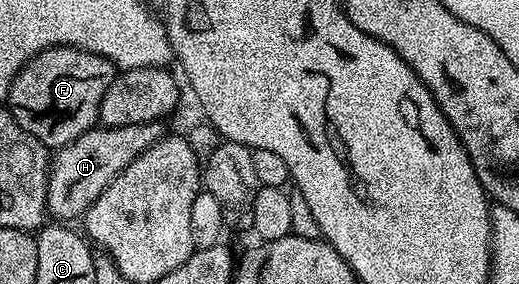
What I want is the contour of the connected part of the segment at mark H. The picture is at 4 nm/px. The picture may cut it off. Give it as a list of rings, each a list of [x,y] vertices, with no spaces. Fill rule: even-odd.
[[[164,122],[140,123],[139,125],[123,125],[122,127],[106,127],[98,125],[87,133],[75,137],[66,147],[60,148],[52,156],[49,164],[49,184],[47,185],[47,211],[57,221],[80,220],[107,189],[107,185],[135,157],[147,153],[151,145],[155,145],[160,139],[165,138],[167,128]]]

